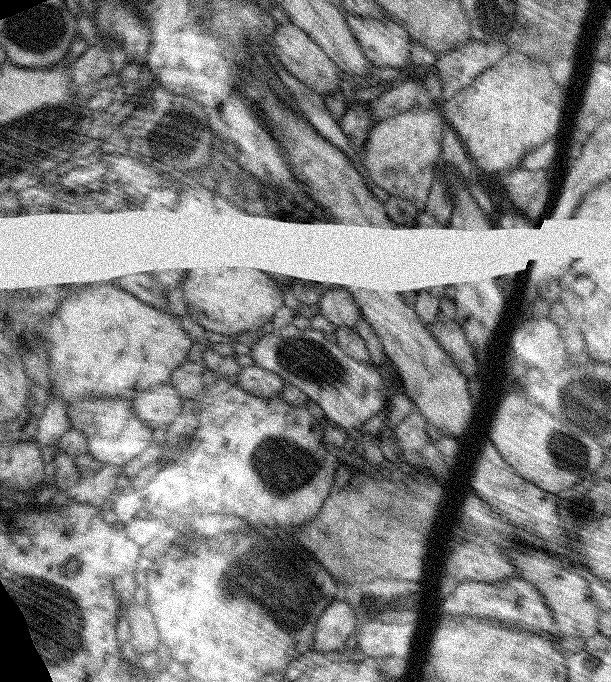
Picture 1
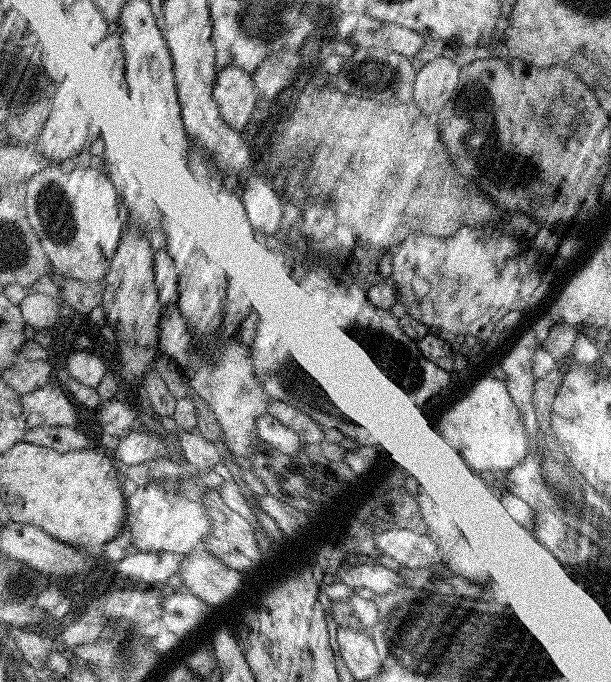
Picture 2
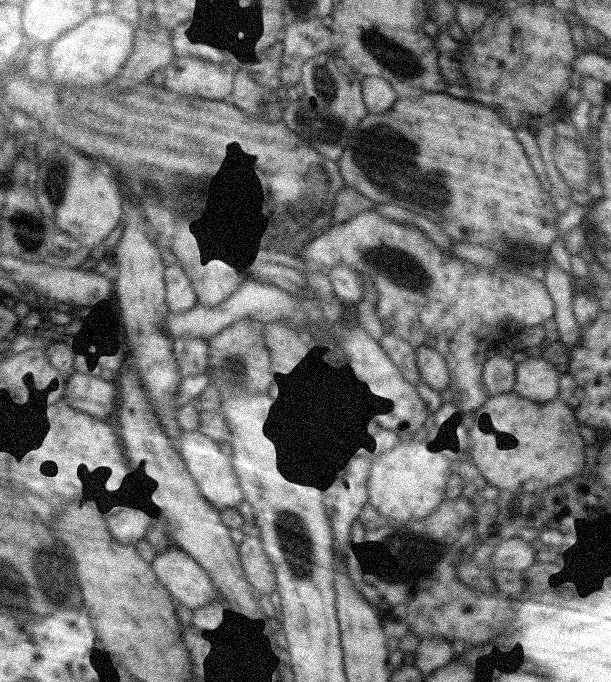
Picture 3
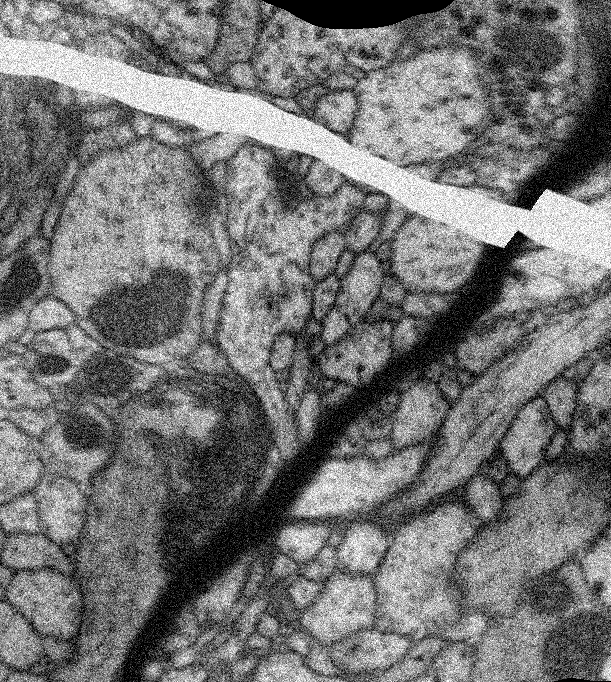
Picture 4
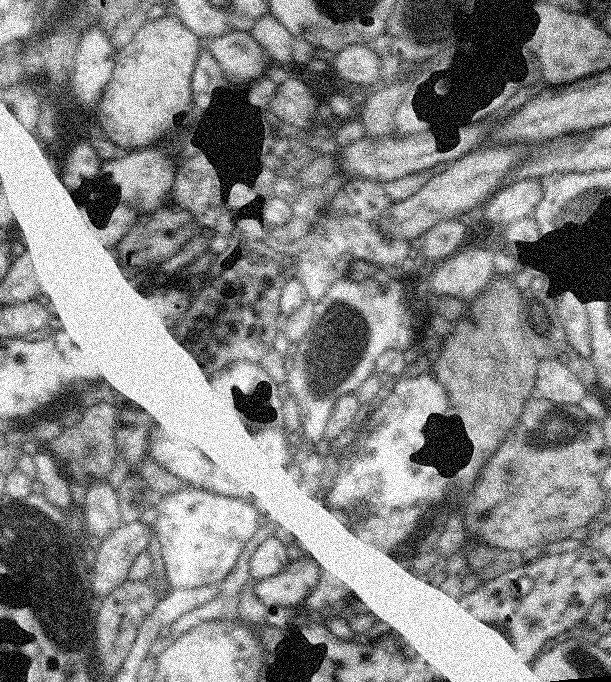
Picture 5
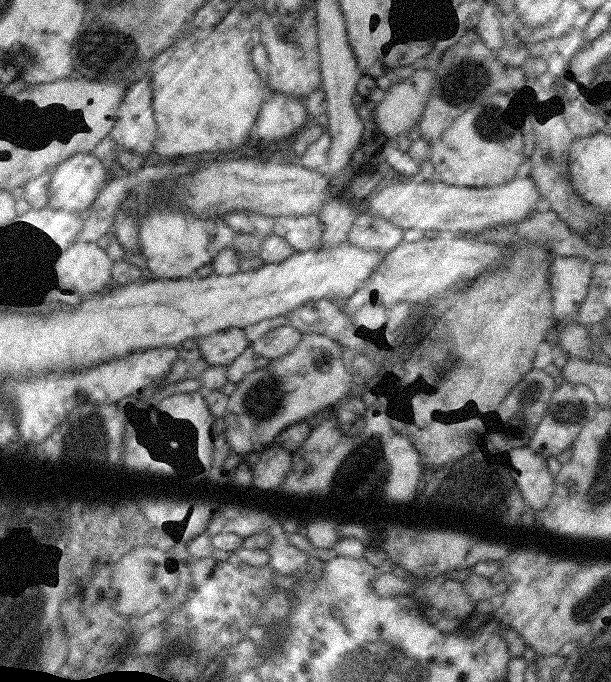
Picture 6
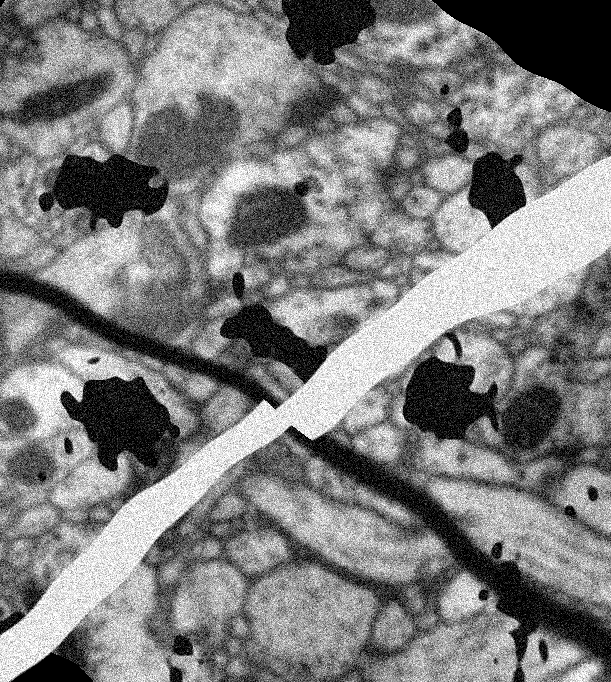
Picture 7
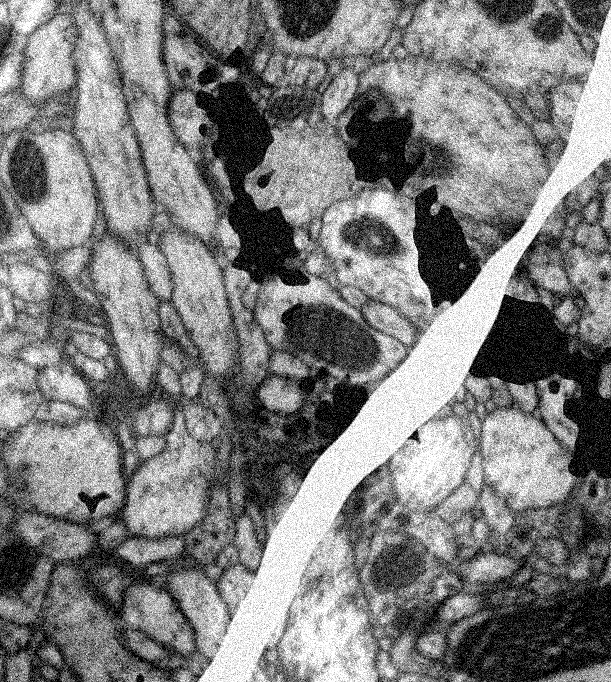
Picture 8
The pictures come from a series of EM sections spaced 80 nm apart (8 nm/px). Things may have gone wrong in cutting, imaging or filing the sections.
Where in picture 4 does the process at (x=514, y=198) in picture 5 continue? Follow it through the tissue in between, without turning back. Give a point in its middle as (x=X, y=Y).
(x=61, y=502)

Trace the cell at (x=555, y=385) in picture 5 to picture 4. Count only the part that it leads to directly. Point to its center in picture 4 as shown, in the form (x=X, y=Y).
(x=51, y=314)

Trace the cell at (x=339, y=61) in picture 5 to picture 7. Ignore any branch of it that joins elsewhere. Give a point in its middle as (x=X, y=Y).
(x=104, y=477)

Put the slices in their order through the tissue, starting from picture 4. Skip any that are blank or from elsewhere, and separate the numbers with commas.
4, 3, 7, 6, 1, 8, 2, 5

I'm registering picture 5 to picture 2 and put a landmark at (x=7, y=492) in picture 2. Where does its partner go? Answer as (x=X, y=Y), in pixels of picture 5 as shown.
(x=140, y=41)

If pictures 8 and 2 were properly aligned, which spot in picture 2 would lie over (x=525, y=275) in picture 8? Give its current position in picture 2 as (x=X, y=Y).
(x=545, y=270)

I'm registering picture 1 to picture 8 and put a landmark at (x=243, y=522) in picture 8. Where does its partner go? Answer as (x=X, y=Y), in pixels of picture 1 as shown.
(x=331, y=134)

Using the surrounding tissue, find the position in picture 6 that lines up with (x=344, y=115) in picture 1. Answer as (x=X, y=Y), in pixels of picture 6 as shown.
(x=124, y=260)

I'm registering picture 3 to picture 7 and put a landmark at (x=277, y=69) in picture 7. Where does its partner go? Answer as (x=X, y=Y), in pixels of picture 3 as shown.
(x=520, y=214)

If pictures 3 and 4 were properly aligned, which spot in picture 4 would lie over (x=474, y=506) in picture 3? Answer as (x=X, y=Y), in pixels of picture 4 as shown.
(x=492, y=164)

